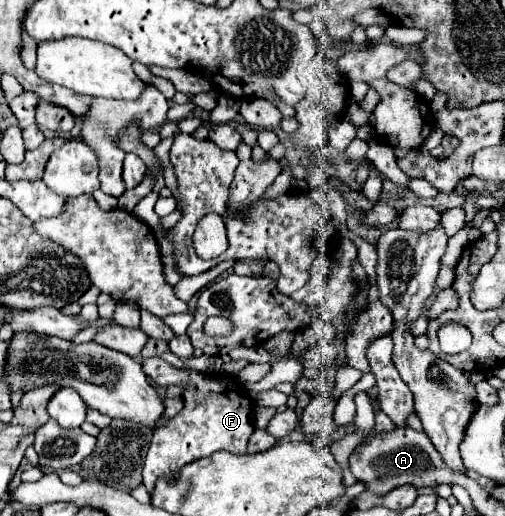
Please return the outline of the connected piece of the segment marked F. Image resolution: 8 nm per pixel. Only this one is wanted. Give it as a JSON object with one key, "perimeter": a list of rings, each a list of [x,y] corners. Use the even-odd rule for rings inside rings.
{"perimeter":[[[158,357],[142,361],[142,367],[144,367],[144,373],[156,385],[184,387],[184,393],[182,393],[184,409],[170,419],[168,427],[154,431],[154,437],[146,455],[144,471],[142,471],[144,487],[148,493],[154,491],[154,485],[160,477],[164,477],[166,481],[172,481],[184,465],[198,461],[202,457],[208,457],[216,451],[228,451],[234,455],[246,453],[248,437],[254,431],[252,401],[240,383],[236,383],[232,377],[226,377],[226,375],[206,375],[198,371],[176,369]]]}

